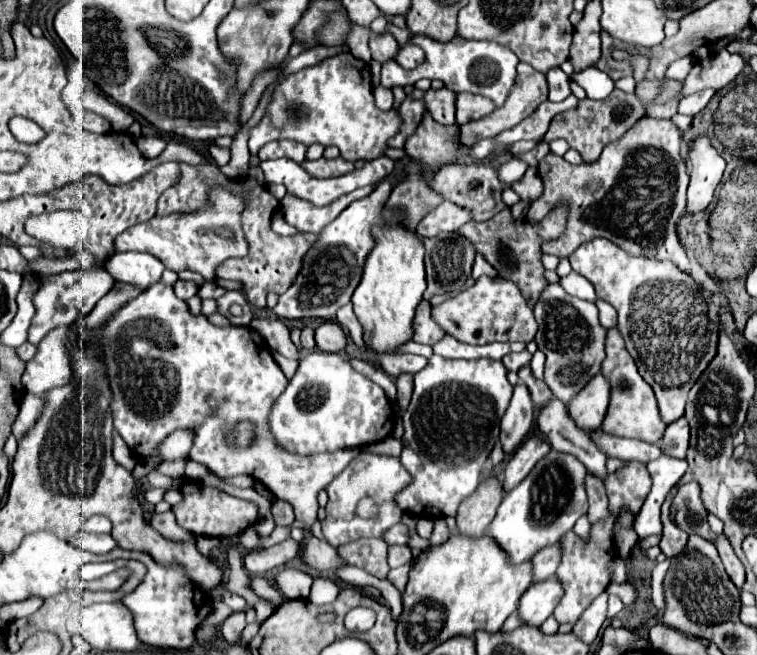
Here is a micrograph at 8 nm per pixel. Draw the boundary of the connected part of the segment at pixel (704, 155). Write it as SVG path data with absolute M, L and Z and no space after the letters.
M701 136L693 142L689 150L689 190L687 190L687 212L695 214L707 208L707 204L713 198L713 192L717 184L721 182L725 160L723 156L713 148L711 140L707 136Z

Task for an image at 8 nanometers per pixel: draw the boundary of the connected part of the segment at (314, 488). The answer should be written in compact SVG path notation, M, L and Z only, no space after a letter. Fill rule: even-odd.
M161 282L150 286L141 296L117 310L115 316L105 326L101 326L97 334L85 336L89 340L95 340L103 348L103 358L109 368L109 380L113 390L115 430L131 448L137 460L149 458L173 430L191 428L195 430L195 442L189 456L191 460L205 464L211 472L223 478L231 478L237 474L253 476L255 480L265 484L275 494L275 498L287 500L293 506L297 520L311 526L319 510L317 492L323 490L359 454L359 448L353 448L323 452L315 456L299 456L279 446L269 428L269 414L273 402L283 394L289 382L275 358L271 356L269 346L265 350L265 340L253 328L215 328L207 320L207 316L193 316L189 312L189 306L175 296L173 286ZM239 420L251 420L255 424L257 440L249 448L227 446L225 434L233 430Z

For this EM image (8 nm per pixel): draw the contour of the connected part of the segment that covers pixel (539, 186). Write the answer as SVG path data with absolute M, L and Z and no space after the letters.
M529 168L529 170L523 174L521 180L517 180L517 182L511 184L511 188L513 188L513 190L521 196L521 200L525 200L525 202L537 200L537 198L541 196L541 192L543 192L543 182L541 182L541 178L539 178L539 174L537 174L537 168Z

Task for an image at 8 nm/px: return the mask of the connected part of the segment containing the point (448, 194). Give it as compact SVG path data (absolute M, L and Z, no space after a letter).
M447 164L447 166L437 170L431 184L433 184L433 190L443 194L447 200L469 208L477 222L489 220L505 208L505 202L501 200L501 192L505 190L505 184L499 180L497 170L491 168L491 166L485 166L485 164L469 164L469 166L465 166L465 164Z

